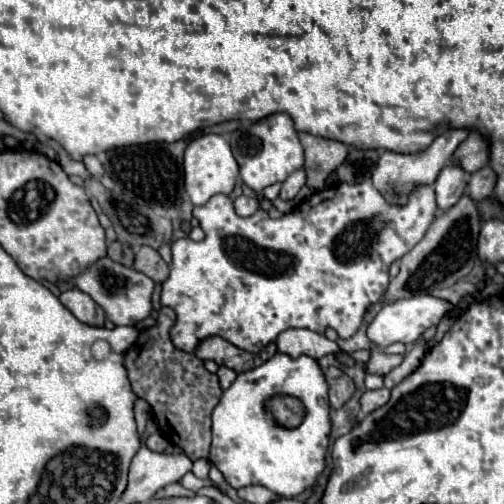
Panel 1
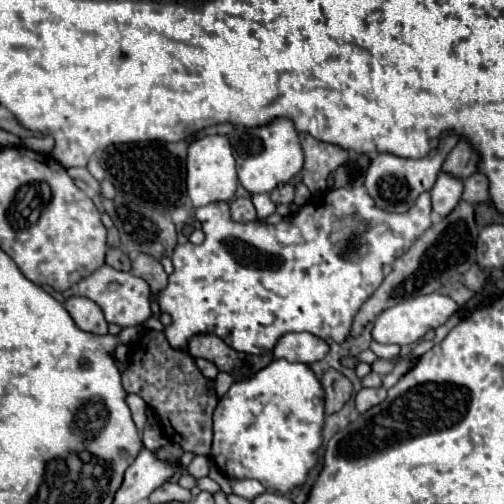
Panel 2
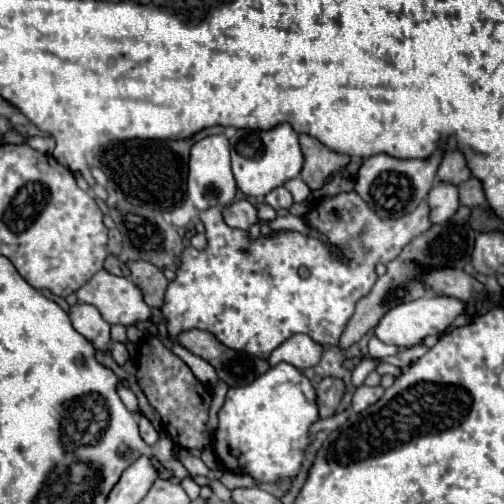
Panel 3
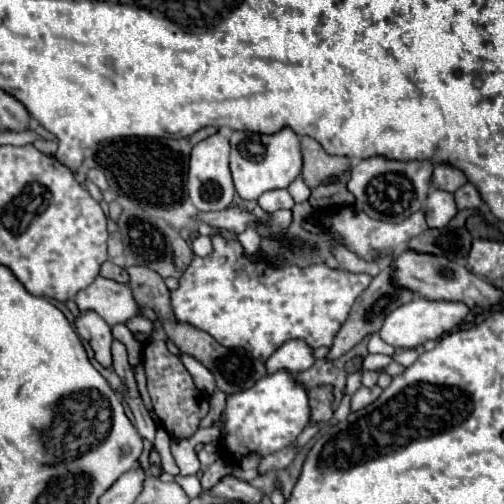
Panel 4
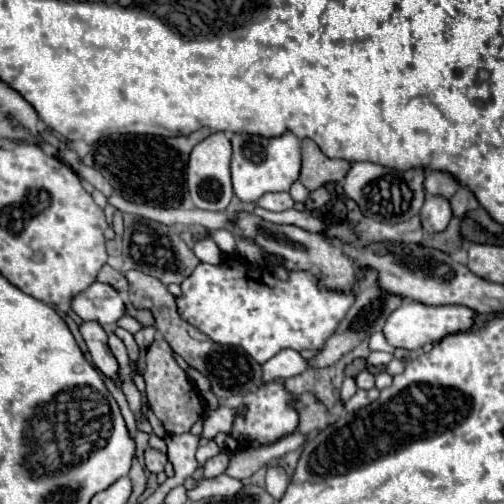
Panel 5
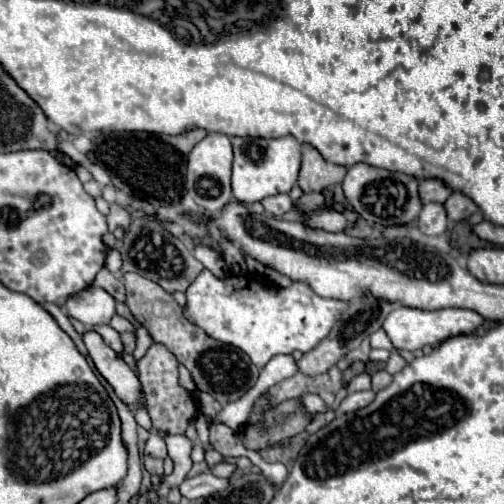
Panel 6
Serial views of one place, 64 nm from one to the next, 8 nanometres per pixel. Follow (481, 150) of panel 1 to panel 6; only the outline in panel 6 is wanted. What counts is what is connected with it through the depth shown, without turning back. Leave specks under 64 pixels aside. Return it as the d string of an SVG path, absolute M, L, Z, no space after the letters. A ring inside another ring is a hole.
M422 180L418 186L418 194L422 204L428 204L428 202L444 204L444 200L452 194L452 190L446 188L440 180Z

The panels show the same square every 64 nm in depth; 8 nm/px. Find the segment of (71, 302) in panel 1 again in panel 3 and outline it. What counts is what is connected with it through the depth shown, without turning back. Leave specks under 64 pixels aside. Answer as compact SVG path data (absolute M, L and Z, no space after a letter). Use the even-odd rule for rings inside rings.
M76 304L70 308L70 318L76 328L94 348L106 352L110 344L110 324L90 304Z

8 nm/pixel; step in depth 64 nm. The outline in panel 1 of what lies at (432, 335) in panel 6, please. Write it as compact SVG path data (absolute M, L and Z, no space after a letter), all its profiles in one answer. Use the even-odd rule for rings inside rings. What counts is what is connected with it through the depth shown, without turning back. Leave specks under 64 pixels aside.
M430 294L424 296L412 296L406 300L398 300L394 304L386 304L382 306L382 310L374 316L374 320L368 326L368 338L380 346L386 348L394 342L402 342L402 344L414 344L420 340L420 336L424 334L424 330L428 330L430 326L438 326L438 322L452 310L454 306L448 300L442 298L434 298Z

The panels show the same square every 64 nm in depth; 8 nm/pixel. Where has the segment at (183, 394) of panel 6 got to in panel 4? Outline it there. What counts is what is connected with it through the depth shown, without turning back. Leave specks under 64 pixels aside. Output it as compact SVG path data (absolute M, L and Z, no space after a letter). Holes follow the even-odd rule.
M148 340L144 346L144 366L146 366L146 380L148 380L148 392L152 398L152 406L160 422L164 424L166 432L172 438L188 438L196 432L198 422L208 414L208 396L200 396L196 390L192 376L176 358L174 354L168 352L168 346L164 340Z

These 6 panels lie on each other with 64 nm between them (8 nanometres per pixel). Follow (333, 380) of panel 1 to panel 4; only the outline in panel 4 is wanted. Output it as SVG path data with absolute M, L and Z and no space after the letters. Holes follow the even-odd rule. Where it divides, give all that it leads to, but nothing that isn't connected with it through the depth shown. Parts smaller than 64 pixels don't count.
M318 386L308 390L308 404L310 404L310 424L328 424L330 422L330 402L332 392L330 386Z

